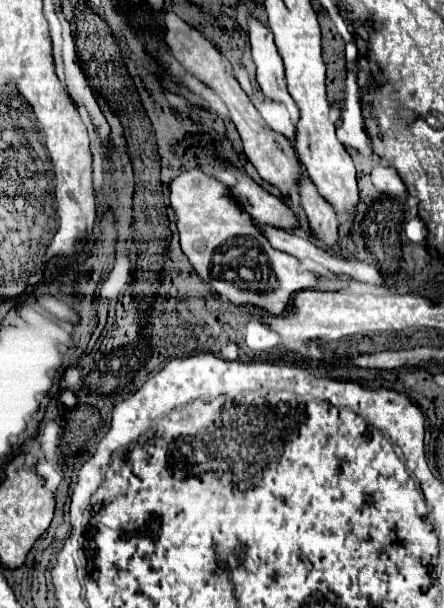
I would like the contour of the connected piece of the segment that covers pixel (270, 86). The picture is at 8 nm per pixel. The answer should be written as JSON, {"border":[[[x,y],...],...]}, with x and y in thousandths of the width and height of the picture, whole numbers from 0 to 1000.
{"border":[[[565,26],[556,33],[556,46],[561,46],[561,69],[565,69],[570,99],[579,109],[579,135],[588,141],[592,158],[642,171],[655,188],[655,201],[669,204],[678,184],[673,184],[664,164],[655,161],[655,155],[646,151],[642,109],[637,109],[637,95],[628,89],[628,79],[619,72],[615,53],[606,49],[601,39],[592,39],[574,26]]]}

